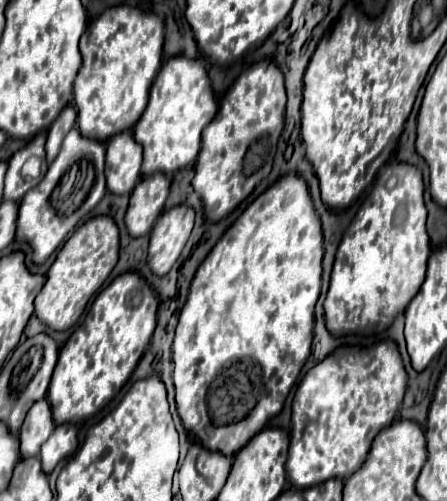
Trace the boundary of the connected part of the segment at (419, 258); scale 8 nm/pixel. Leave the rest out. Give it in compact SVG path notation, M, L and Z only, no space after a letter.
M389 163L375 179L371 193L347 227L335 255L331 285L325 297L325 321L333 335L375 333L387 329L425 281L431 253L425 229L421 171L409 163Z

